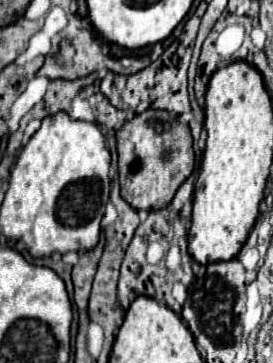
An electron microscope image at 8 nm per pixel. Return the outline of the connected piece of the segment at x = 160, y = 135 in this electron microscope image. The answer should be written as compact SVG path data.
M146 110L136 114L128 120L118 132L118 180L120 180L120 194L122 198L136 210L160 210L170 204L178 186L192 174L194 170L194 150L192 150L192 136L188 124L180 124L168 112L160 110Z

